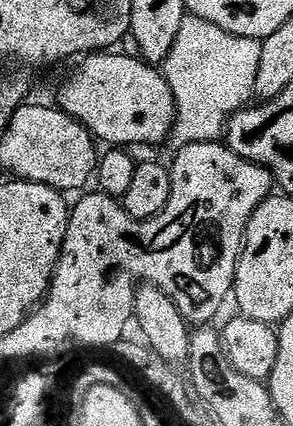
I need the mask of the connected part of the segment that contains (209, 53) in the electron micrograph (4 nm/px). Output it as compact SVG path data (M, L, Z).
M186 16L182 20L182 27L171 46L170 54L163 63L163 73L171 92L175 96L175 124L171 142L174 147L180 148L187 144L203 144L204 142L218 141L224 135L230 118L239 110L250 105L255 88L255 76L259 73L259 56L261 42L255 39L240 38L225 32L215 24L205 19Z

